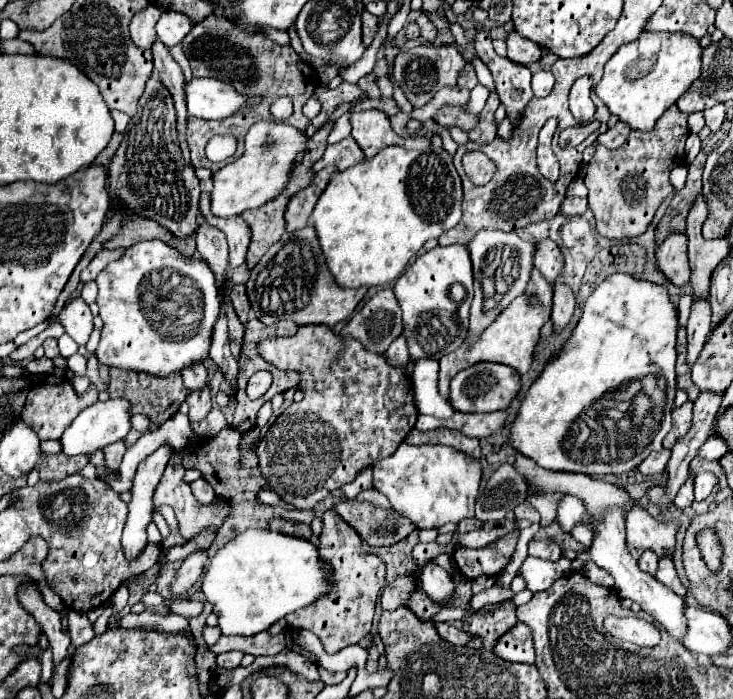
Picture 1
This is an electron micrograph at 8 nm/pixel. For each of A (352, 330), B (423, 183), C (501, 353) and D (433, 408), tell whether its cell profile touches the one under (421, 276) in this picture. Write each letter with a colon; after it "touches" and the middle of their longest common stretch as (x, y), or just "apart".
A: touches (400, 309)
B: touches (407, 266)
C: touches (452, 351)
D: touches (427, 356)

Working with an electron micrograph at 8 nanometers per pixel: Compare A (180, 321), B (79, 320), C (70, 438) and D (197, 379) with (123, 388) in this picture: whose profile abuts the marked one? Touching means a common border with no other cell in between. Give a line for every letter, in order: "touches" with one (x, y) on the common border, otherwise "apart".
A: touches (144, 371)
B: apart
C: touches (124, 399)
D: touches (183, 383)

